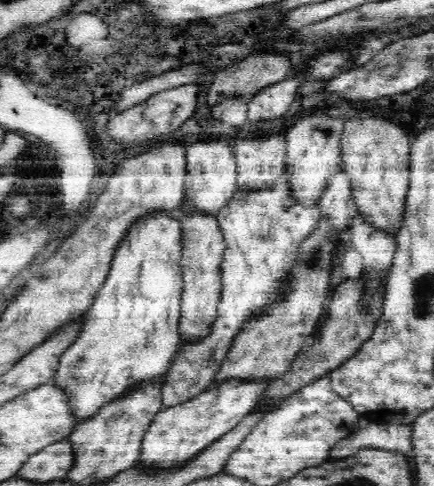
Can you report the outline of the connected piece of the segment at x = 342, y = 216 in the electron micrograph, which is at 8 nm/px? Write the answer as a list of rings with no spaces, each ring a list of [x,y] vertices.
[[[341,167],[336,174],[330,177],[327,187],[323,190],[323,195],[319,198],[320,214],[328,215],[332,222],[339,227],[346,226],[346,232],[350,232],[350,226],[354,217],[358,214],[358,207],[354,205],[352,199],[352,189],[350,189],[350,179]]]

